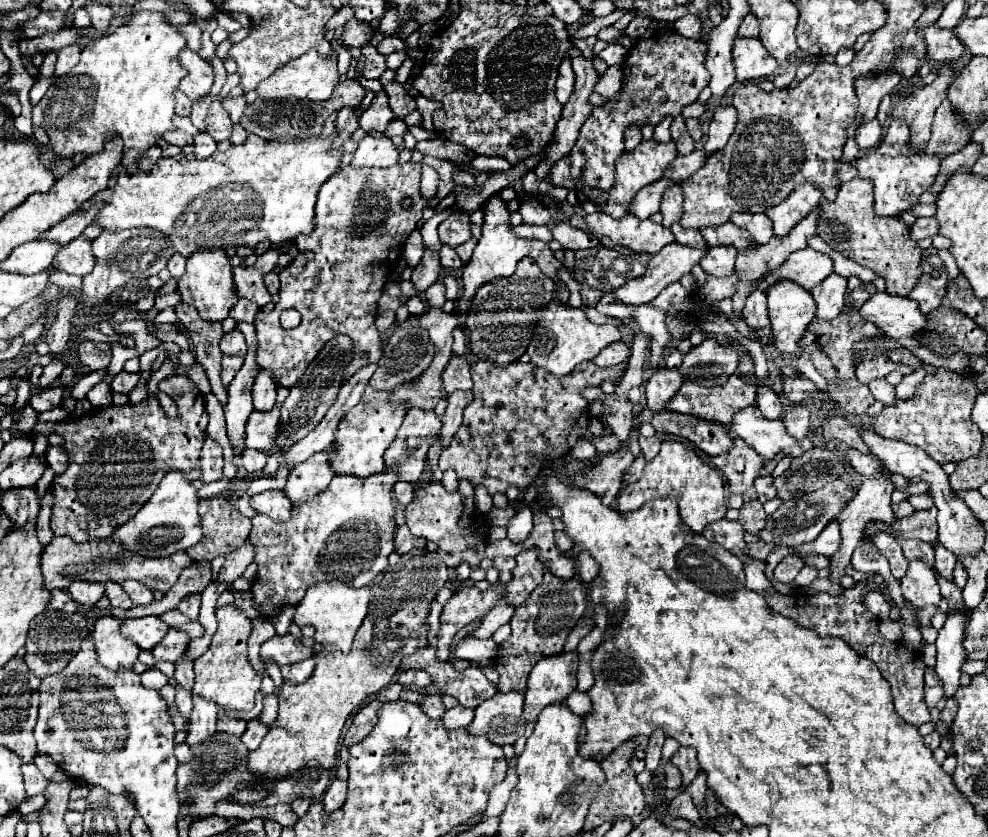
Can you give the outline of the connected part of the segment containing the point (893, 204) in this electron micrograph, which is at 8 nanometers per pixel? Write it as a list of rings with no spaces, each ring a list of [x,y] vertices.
[[[893,120],[891,126],[887,128],[887,134],[885,134],[883,142],[875,150],[869,150],[865,156],[855,160],[855,168],[859,172],[859,178],[873,180],[873,184],[875,184],[875,214],[877,216],[895,216],[895,214],[901,214],[903,210],[907,210],[909,206],[917,204],[919,196],[933,184],[935,176],[939,174],[939,160],[933,158],[933,156],[927,156],[925,152],[923,154],[913,154],[907,148],[907,138],[909,138],[909,128],[905,126],[905,122]]]

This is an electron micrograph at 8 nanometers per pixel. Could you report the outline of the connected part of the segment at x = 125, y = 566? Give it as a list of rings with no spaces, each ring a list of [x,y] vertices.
[[[55,536],[51,544],[43,548],[41,554],[41,572],[43,572],[43,588],[53,590],[61,588],[65,590],[73,580],[89,580],[89,582],[119,582],[125,580],[137,580],[145,584],[149,590],[161,590],[167,592],[179,578],[181,570],[189,568],[193,564],[191,556],[187,552],[177,552],[169,558],[143,558],[139,554],[133,554],[129,550],[123,550],[121,544],[113,542],[111,538],[97,538],[83,544],[73,542],[69,536]]]

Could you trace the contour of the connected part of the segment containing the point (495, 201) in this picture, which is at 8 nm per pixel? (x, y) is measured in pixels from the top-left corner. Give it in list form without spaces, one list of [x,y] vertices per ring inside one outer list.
[[[491,196],[485,206],[483,206],[483,214],[485,214],[485,222],[483,222],[483,234],[479,238],[479,244],[471,256],[471,260],[465,264],[463,268],[463,276],[461,276],[461,284],[463,284],[463,296],[455,308],[455,312],[467,312],[469,306],[471,306],[471,298],[475,294],[475,290],[485,284],[485,282],[491,282],[499,276],[511,276],[513,270],[515,270],[515,264],[525,258],[525,256],[531,256],[543,270],[545,276],[553,278],[557,282],[557,292],[555,292],[555,300],[559,302],[567,302],[569,300],[569,292],[565,288],[565,284],[557,278],[555,270],[561,266],[559,260],[555,260],[551,248],[541,242],[541,240],[523,240],[523,238],[517,238],[513,236],[511,228],[509,228],[509,210],[507,210],[507,204],[499,198],[499,196]]]

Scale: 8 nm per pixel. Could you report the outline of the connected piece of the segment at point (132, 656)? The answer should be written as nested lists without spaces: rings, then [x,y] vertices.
[[[101,616],[95,622],[95,628],[91,632],[91,640],[97,648],[97,660],[107,670],[119,670],[119,668],[131,668],[137,660],[139,646],[121,638],[119,632],[121,620],[115,616]]]

